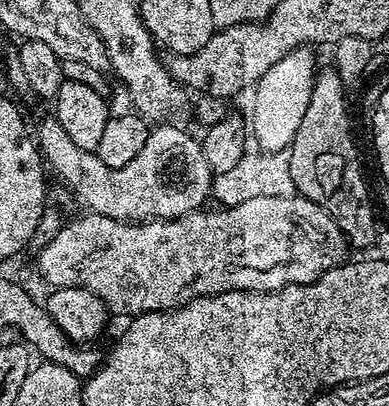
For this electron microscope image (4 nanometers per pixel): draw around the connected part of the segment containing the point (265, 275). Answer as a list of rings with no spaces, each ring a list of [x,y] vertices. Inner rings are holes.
[[[304,196],[273,197],[272,199],[244,199],[244,203],[217,207],[210,209],[203,207],[195,209],[192,213],[186,213],[182,217],[167,217],[157,221],[117,221],[108,219],[99,213],[87,212],[86,217],[78,217],[74,222],[63,224],[59,234],[47,246],[36,253],[38,269],[42,277],[50,287],[84,287],[92,291],[107,307],[111,314],[119,313],[125,319],[139,317],[142,313],[151,313],[161,309],[178,309],[184,303],[188,303],[197,297],[211,297],[217,293],[227,293],[233,289],[240,291],[252,291],[253,293],[267,293],[269,289],[283,289],[285,285],[311,285],[320,275],[324,275],[332,267],[343,264],[347,260],[348,242],[346,234],[340,231],[340,227],[328,215],[317,201],[310,201]]]

